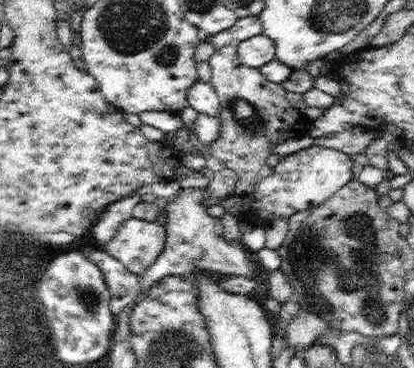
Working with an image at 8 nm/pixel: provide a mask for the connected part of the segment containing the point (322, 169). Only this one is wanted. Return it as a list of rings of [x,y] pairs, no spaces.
[[[313,145],[307,149],[295,151],[291,155],[285,155],[277,161],[269,177],[259,179],[253,191],[239,195],[245,205],[239,217],[245,223],[255,223],[265,229],[275,219],[289,219],[295,213],[315,209],[323,201],[327,201],[331,195],[335,195],[339,189],[349,185],[351,169],[353,169],[353,163],[349,159],[349,153],[343,153],[339,149],[325,149],[325,147]]]

